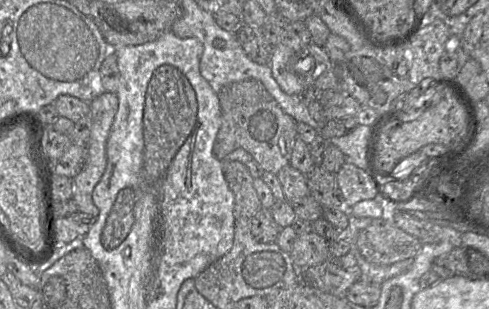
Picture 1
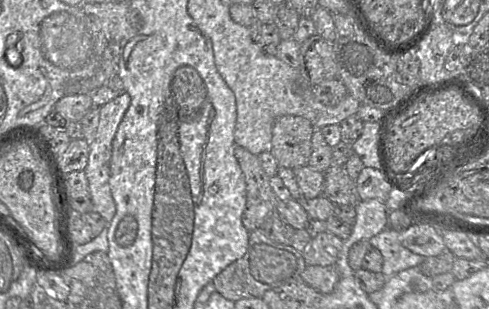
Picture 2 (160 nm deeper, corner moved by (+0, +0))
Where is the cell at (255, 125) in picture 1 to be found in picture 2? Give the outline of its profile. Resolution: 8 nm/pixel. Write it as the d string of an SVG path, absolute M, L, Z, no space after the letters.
M284 115L275 120L269 152L279 167L296 169L307 165L314 130L311 122L303 116Z

